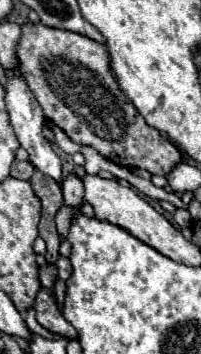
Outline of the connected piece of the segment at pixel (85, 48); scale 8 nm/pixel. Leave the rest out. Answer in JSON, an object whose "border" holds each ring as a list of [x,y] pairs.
{"border":[[[42,22],[38,24],[24,24],[22,26],[22,36],[16,46],[18,54],[18,68],[24,74],[28,88],[32,90],[34,98],[42,106],[44,118],[54,122],[58,128],[62,128],[72,142],[82,144],[82,146],[92,146],[96,148],[102,156],[112,160],[118,166],[126,168],[144,168],[150,174],[158,176],[168,176],[168,172],[180,162],[182,154],[180,150],[162,134],[154,128],[150,128],[144,118],[136,112],[132,102],[128,102],[116,84],[112,72],[110,72],[110,60],[108,60],[108,50],[104,44],[90,40],[82,34],[70,32],[70,30],[58,30],[58,28],[48,28]]]}

